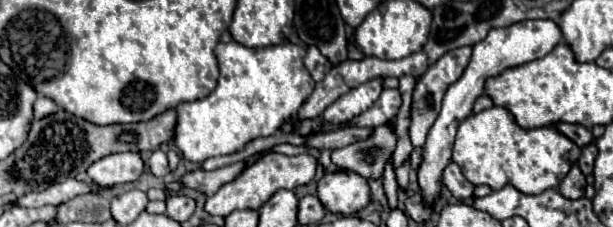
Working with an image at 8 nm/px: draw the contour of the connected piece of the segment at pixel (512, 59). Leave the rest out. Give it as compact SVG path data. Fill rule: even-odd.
M524 20L524 22L516 22L508 28L490 30L486 40L482 40L474 46L472 60L470 60L468 68L464 70L462 78L458 82L454 82L448 88L448 92L444 94L440 114L438 114L436 122L428 133L426 144L424 144L422 164L418 168L418 184L420 184L420 196L424 200L424 206L434 206L442 194L442 188L444 188L442 186L442 172L448 166L448 162L452 160L452 142L456 136L456 128L460 126L460 122L464 118L470 116L474 100L484 90L484 80L488 76L496 76L496 74L504 72L506 68L514 68L514 66L544 58L560 40L562 40L562 32L556 26L556 22L552 22L552 20Z

